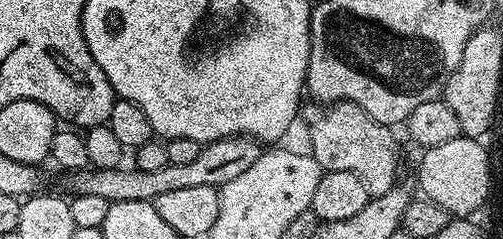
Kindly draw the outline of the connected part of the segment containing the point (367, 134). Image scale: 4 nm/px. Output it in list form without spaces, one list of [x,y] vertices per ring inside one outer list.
[[[337,101],[315,107],[307,117],[307,137],[311,140],[309,153],[315,157],[323,171],[349,171],[365,183],[371,197],[385,195],[395,187],[399,177],[399,149],[395,146],[392,126],[373,119],[351,101]]]

